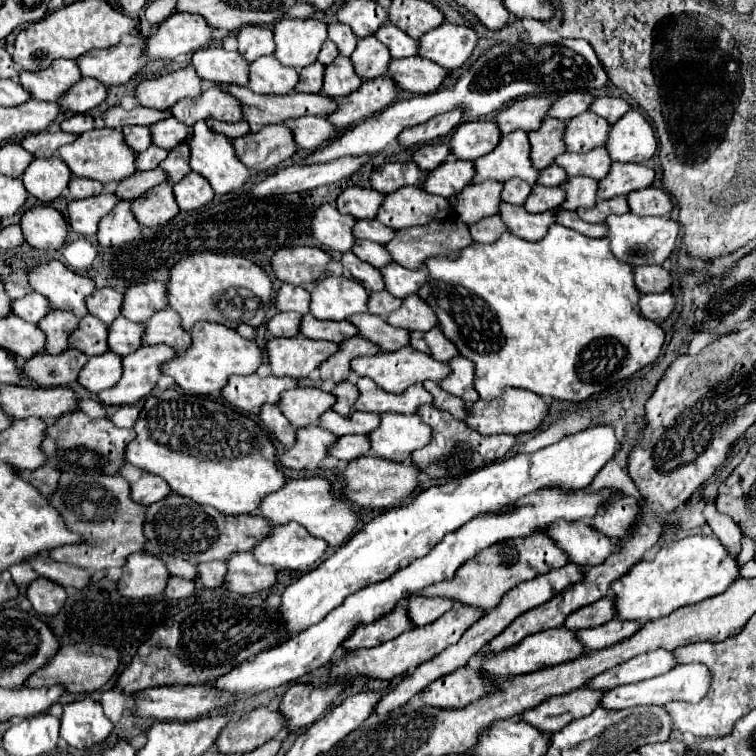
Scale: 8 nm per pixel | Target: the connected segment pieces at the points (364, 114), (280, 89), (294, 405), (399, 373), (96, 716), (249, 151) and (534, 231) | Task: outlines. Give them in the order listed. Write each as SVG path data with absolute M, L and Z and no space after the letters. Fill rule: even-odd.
M380 76L374 80L368 80L358 88L358 92L352 92L348 98L336 98L338 100L338 112L334 116L326 116L332 124L338 128L354 126L364 122L366 118L382 112L392 102L396 102L400 88L390 76Z
M274 56L258 58L250 64L248 88L258 94L290 94L298 84L298 72L282 66Z
M294 388L286 390L280 400L282 414L296 426L316 426L320 416L336 404L336 396L324 392L322 388Z
M406 346L398 352L380 352L378 356L364 356L364 358L356 358L352 360L352 370L358 376L368 376L372 378L380 388L384 388L386 392L394 392L400 394L404 392L408 386L424 382L424 380L444 380L450 374L450 366L446 366L446 362L438 362L432 356L426 356L418 350L414 350L412 346Z
M90 698L64 706L60 736L76 750L90 750L102 744L114 724L104 716L102 706Z
M284 124L264 126L258 132L250 132L238 140L232 140L238 158L250 170L268 172L278 168L284 160L296 154L296 142L292 130Z
M502 204L500 212L502 220L508 224L512 234L528 240L528 242L538 242L546 236L548 228L556 224L556 212L544 212L544 214L530 214L524 210L524 206L514 206L514 204Z

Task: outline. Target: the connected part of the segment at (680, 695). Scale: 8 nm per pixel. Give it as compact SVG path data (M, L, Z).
M682 664L682 666L674 666L670 672L666 672L662 676L654 676L650 680L642 680L642 682L634 682L634 684L616 686L616 688L604 692L600 706L606 710L620 710L620 708L630 708L630 706L640 706L640 704L664 706L666 702L672 702L672 700L698 702L698 700L702 700L702 696L706 696L708 686L710 686L710 672L704 664Z

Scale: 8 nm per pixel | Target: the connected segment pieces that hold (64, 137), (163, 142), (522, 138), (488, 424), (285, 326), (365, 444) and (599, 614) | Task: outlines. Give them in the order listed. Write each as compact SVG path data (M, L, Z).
M58 130L58 132L42 132L42 136L26 136L20 144L28 152L34 152L36 158L50 158L58 152L60 146L66 146L74 140L76 140L74 134Z
M176 118L170 120L162 120L162 124L154 124L152 130L152 140L156 146L164 148L164 150L172 150L178 148L180 144L188 142L192 136L192 128L178 122Z
M526 132L504 134L494 152L480 156L476 160L476 168L478 176L474 178L474 182L506 182L510 178L520 178L526 180L530 186L536 186L540 174L530 162L530 142Z
M510 388L510 392L506 392L506 396L502 396L502 400L478 400L474 404L468 404L468 418L466 424L470 424L470 428L478 430L482 436L494 436L494 434L524 434L524 432L534 432L542 426L544 418L548 416L550 404L530 392L530 390L518 390L518 388Z
M280 312L268 322L268 332L272 336L298 336L302 324L302 314L298 312Z
M342 436L338 444L330 448L330 454L340 460L356 460L370 452L370 438L368 436Z
M609 592L604 598L600 598L598 602L592 602L588 606L584 606L582 610L576 610L574 614L570 614L568 620L564 622L564 626L570 630L594 628L594 626L606 624L610 618L614 618L614 596L612 592Z

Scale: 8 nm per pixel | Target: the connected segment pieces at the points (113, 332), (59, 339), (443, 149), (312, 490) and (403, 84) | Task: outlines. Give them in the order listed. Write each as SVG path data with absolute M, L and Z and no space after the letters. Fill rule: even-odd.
M120 316L110 326L110 334L108 334L110 350L120 356L128 356L130 352L134 352L142 346L144 330L146 330L144 324L136 324L136 322L130 322L124 316Z
M54 310L42 324L42 332L46 332L46 352L50 354L62 354L68 350L68 338L78 328L78 318L66 310Z
M428 144L428 146L422 146L414 152L414 162L424 168L424 170L434 170L438 168L440 164L444 164L450 156L450 146L448 144Z
M320 476L288 480L284 488L280 488L278 492L274 492L274 494L266 496L266 500L262 500L260 514L266 516L272 524L298 522L312 536L324 538L334 548L344 544L354 534L354 528L360 520L360 516L352 510L352 502L346 496L336 494L332 490L332 484L326 478L320 478Z
M394 58L390 62L388 72L390 76L394 76L394 80L398 80L398 86L402 90L414 92L414 94L428 94L438 90L444 78L450 74L450 70L426 58L418 58L418 60Z

